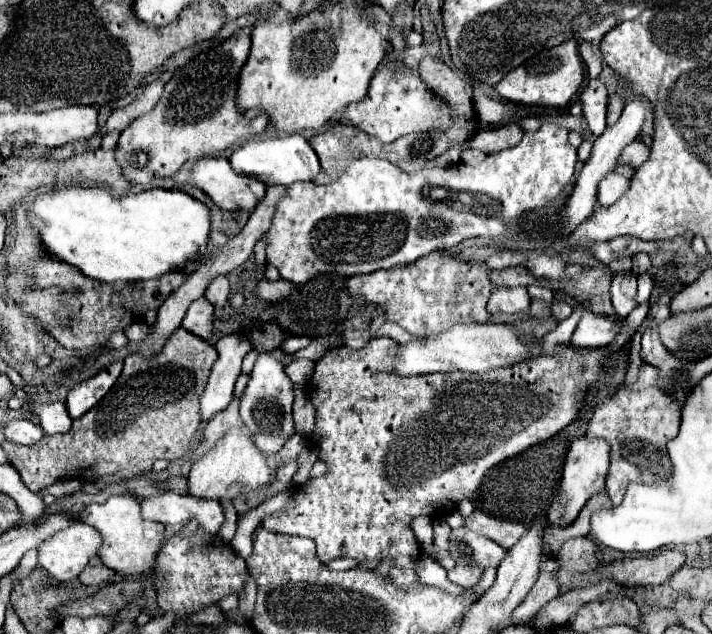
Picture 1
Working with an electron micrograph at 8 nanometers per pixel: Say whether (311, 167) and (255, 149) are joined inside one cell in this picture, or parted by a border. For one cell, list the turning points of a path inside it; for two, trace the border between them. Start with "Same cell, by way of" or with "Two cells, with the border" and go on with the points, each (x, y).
Same cell, by way of (312, 159), (302, 146)

